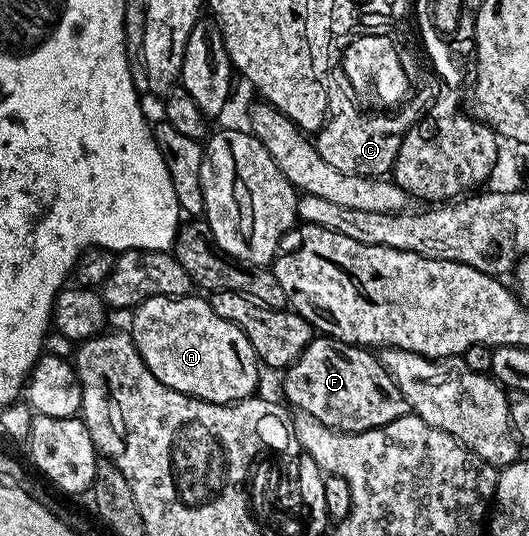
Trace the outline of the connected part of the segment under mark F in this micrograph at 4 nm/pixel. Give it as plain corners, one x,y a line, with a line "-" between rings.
313,337
310,345
283,372
284,395
297,408
299,414
309,415
335,431
369,431
375,427
385,427
390,421
409,414
410,408
402,389
386,373
379,358
371,350
358,347
354,343
344,343
341,339

